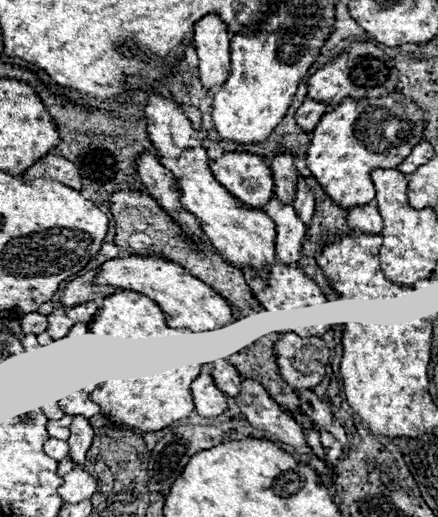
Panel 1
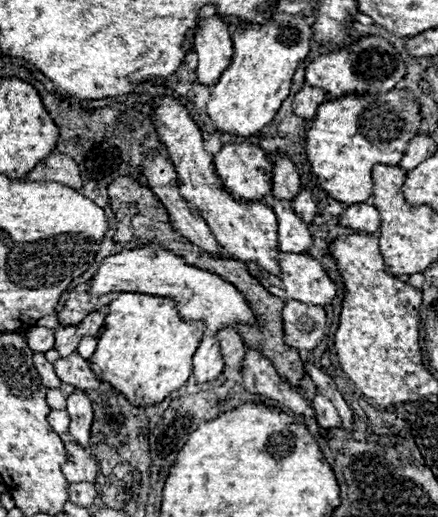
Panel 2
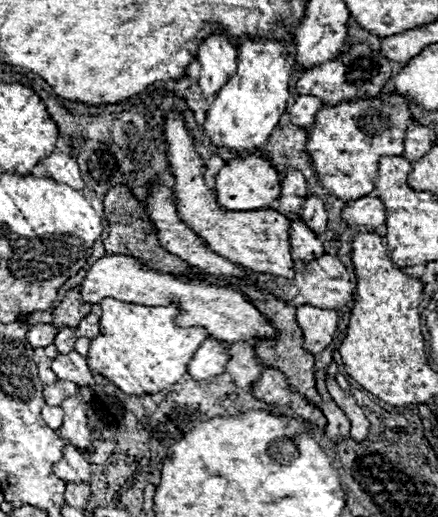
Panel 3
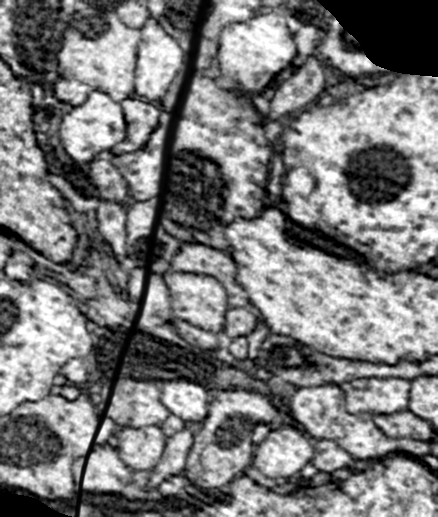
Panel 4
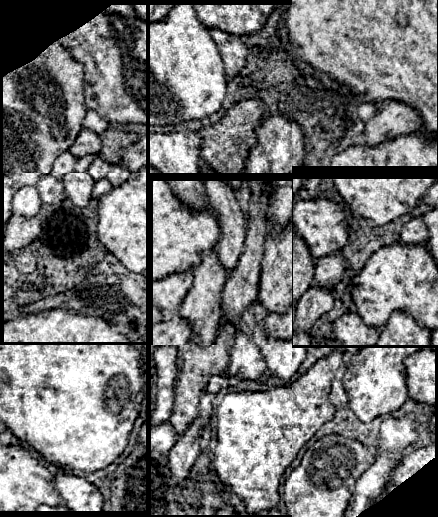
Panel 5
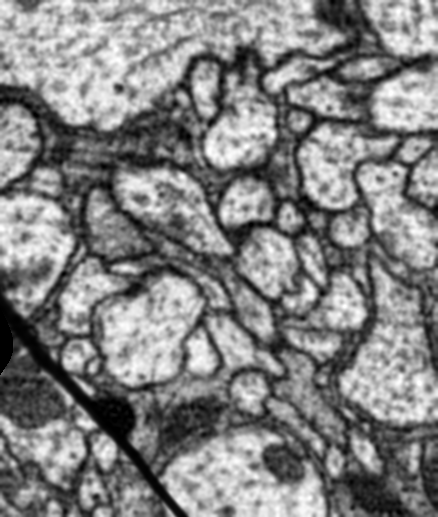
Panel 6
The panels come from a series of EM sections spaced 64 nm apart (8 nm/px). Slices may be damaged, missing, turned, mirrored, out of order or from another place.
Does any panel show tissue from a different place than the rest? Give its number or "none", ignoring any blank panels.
4

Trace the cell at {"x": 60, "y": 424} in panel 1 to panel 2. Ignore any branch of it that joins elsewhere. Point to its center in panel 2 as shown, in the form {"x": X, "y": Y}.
{"x": 58, "y": 399}

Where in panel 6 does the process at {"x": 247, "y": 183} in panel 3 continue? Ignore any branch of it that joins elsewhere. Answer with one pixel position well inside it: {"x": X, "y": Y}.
{"x": 247, "y": 202}

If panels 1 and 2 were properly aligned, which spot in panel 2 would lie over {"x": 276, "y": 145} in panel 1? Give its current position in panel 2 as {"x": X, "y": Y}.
{"x": 274, "y": 131}

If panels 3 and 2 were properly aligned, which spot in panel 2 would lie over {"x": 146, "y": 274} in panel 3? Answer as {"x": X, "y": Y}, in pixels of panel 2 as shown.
{"x": 156, "y": 260}

